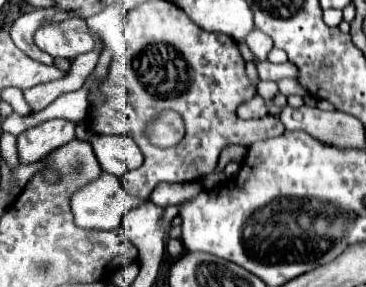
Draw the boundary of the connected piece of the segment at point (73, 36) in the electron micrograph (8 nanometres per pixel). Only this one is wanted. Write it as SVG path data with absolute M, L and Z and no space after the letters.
M72 18L60 24L42 26L34 34L34 42L40 50L48 52L50 56L66 60L74 60L80 54L92 52L96 46L96 40L82 18Z

